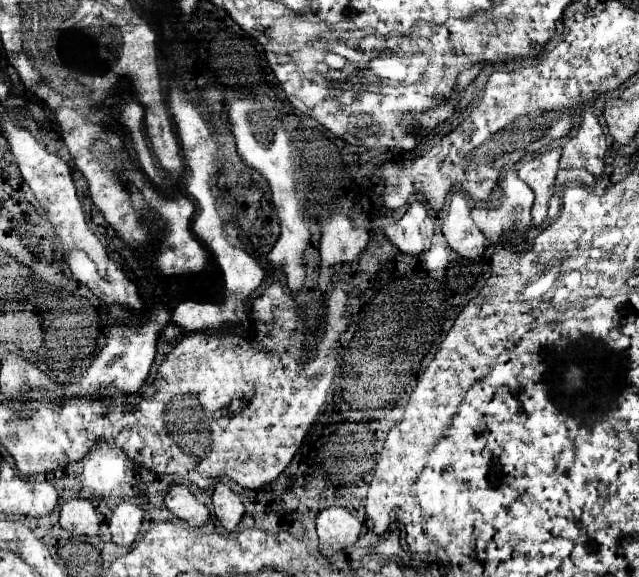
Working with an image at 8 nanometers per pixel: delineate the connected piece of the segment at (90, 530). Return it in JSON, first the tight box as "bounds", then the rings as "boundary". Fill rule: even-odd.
{"bounds":[60,497,98,535],"boundary":[[[74,497],[60,507],[60,525],[74,535],[98,535],[98,515],[88,499]]]}

